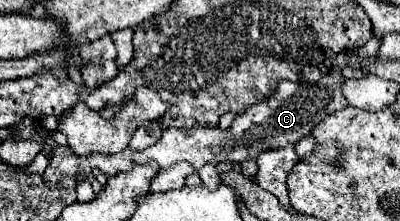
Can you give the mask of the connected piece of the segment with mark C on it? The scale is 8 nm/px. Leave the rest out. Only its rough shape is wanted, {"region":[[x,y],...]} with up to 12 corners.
{"region":[[344,78],[280,80],[220,126],[166,128],[144,150],[54,148],[42,174],[116,176],[140,164],[242,164],[308,136],[346,108]]}

